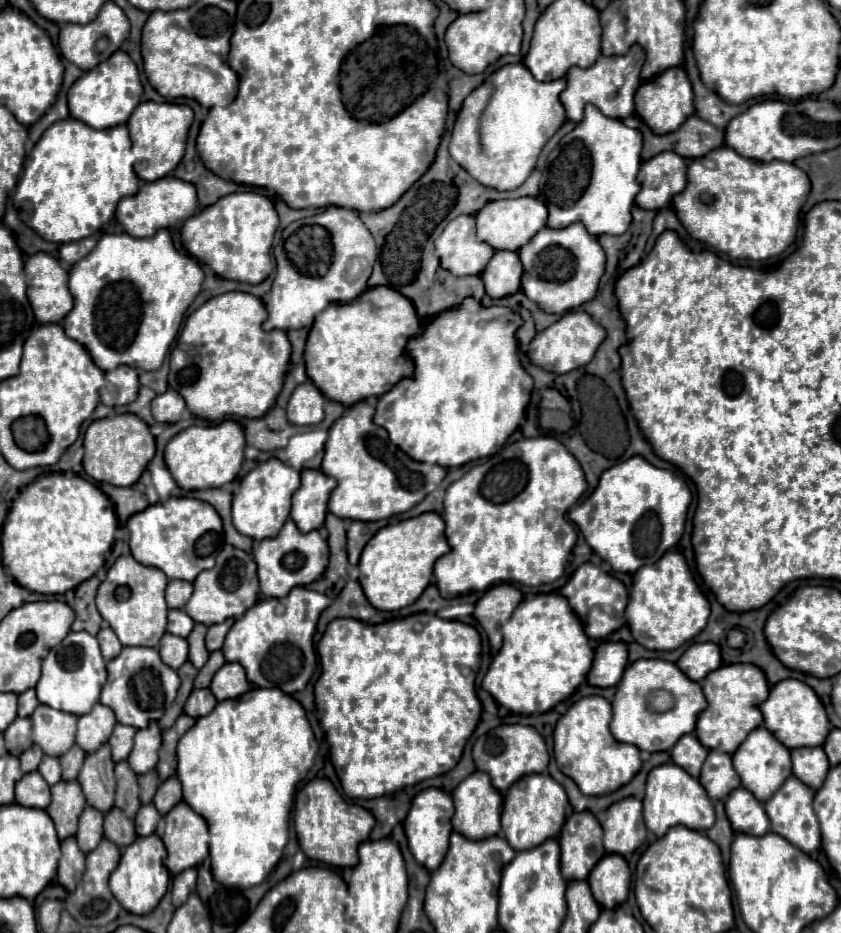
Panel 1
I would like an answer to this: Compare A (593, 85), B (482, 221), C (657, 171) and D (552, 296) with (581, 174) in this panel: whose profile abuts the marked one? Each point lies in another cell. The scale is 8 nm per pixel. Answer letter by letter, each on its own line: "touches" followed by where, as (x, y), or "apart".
A: touches (597, 109)
B: touches (545, 207)
C: touches (638, 181)
D: touches (574, 223)

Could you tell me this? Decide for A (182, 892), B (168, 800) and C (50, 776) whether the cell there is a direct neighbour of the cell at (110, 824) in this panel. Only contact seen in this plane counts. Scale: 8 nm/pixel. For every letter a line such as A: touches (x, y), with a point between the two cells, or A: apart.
A: apart
B: apart
C: apart

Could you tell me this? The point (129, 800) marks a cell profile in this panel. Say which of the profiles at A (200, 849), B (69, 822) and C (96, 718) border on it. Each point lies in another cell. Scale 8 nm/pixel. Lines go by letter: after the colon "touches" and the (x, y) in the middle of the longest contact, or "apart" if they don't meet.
A: apart
B: apart
C: apart

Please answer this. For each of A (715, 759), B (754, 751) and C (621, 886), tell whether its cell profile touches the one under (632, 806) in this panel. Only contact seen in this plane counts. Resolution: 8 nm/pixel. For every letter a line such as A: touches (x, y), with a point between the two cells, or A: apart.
A: apart
B: apart
C: touches (617, 853)

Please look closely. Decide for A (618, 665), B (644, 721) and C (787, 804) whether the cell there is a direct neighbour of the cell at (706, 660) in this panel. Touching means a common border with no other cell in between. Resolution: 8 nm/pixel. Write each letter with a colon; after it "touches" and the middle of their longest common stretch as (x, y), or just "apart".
A: apart
B: touches (689, 677)
C: apart

